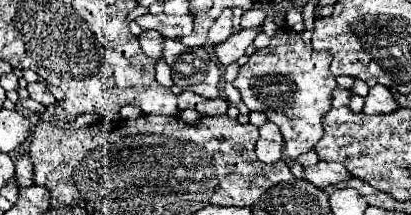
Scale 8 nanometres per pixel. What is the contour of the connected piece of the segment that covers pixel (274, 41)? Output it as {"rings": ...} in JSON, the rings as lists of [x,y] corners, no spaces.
{"rings":[[[277,29],[275,35],[271,35],[271,45],[265,49],[257,49],[245,65],[241,65],[237,79],[233,81],[233,87],[241,93],[243,103],[249,107],[249,111],[261,111],[267,115],[271,123],[275,123],[281,129],[281,135],[285,139],[285,153],[291,159],[297,159],[301,153],[307,153],[315,147],[315,143],[323,135],[321,117],[325,111],[331,109],[331,91],[337,85],[335,75],[331,75],[329,65],[333,61],[333,55],[329,51],[315,51],[311,45],[307,45],[299,33],[293,29]]]}

